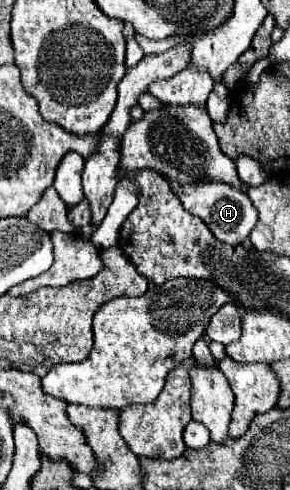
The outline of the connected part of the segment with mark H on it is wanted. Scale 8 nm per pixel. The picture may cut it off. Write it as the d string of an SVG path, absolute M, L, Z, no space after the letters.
M208 180L192 182L190 186L178 186L176 182L170 182L170 186L176 192L176 196L182 200L184 208L190 214L202 218L202 222L210 228L210 232L220 242L226 242L230 246L244 244L246 238L250 236L250 230L258 222L258 212L254 210L254 204L242 190L236 190L236 188L220 184L220 182L208 182Z

